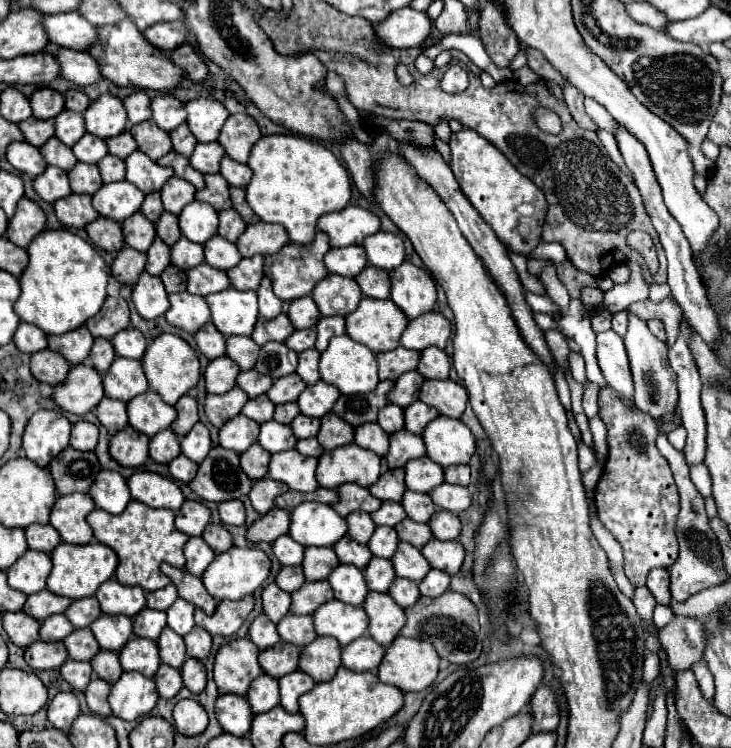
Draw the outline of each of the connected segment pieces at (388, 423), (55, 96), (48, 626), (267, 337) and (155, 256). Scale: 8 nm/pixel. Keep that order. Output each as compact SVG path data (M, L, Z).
M387 404L383 410L379 410L377 422L387 434L393 434L395 430L403 430L403 408L395 404Z
M41 86L31 96L31 108L33 116L41 120L53 120L65 110L65 96L53 88Z
M53 614L45 622L41 622L41 640L43 642L57 642L63 640L73 632L71 622L67 622L65 614Z
M279 314L279 318L273 320L259 320L251 338L263 346L265 342L285 342L291 334L295 332L291 320L287 318L287 314Z
M155 238L155 242L151 244L151 248L147 252L147 266L145 266L145 270L151 276L161 276L161 272L169 264L171 264L171 248L167 248L161 238Z

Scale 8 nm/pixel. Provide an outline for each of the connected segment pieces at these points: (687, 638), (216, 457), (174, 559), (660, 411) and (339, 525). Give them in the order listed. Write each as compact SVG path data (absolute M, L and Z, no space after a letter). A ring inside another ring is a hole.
M673 616L667 626L659 628L659 640L667 652L673 676L677 676L677 672L691 670L693 664L703 660L705 636L705 622L689 616Z
M215 446L199 464L199 472L189 486L203 500L225 502L247 496L253 480L243 474L237 452Z
M131 500L129 506L123 510L123 514L107 514L105 510L95 508L87 516L89 526L95 532L95 538L113 548L119 556L119 566L115 572L115 578L121 584L129 586L141 586L147 592L165 588L171 580L159 570L163 562L169 562L175 568L185 566L185 556L183 556L183 546L189 540L187 534L175 530L175 512L173 510L157 510L147 504L139 504L137 500Z
M629 312L625 348L627 348L627 356L629 356L631 374L633 374L633 400L635 400L635 406L639 410L651 414L653 418L671 414L677 406L677 382L675 382L675 372L671 370L669 360L667 360L667 344L657 340L651 334L645 320L641 320L639 316Z
M303 502L291 512L289 536L303 546L333 546L347 534L347 520L331 506Z

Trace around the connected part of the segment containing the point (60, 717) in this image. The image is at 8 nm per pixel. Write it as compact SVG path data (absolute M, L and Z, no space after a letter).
M61 692L57 694L51 702L49 702L49 710L47 710L47 718L49 722L67 732L71 728L71 722L79 716L79 700L75 698L73 692Z

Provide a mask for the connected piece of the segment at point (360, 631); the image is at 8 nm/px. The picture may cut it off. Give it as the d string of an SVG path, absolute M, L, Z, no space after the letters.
M337 600L319 606L313 614L313 620L317 636L341 634L341 646L347 646L349 642L361 638L369 626L369 618L363 608Z

